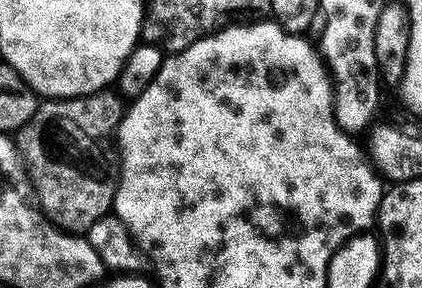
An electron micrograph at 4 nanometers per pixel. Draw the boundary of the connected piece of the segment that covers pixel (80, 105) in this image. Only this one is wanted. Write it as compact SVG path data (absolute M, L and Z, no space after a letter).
M115 96L112 102L107 102L104 106L99 102L92 106L87 104L87 98L44 101L35 109L34 116L17 132L17 145L27 164L29 181L38 205L56 226L68 232L85 232L94 222L112 213L115 205L117 174L114 169L107 170L107 166L115 168L121 162L117 153L117 131L125 113L125 102L122 97Z

